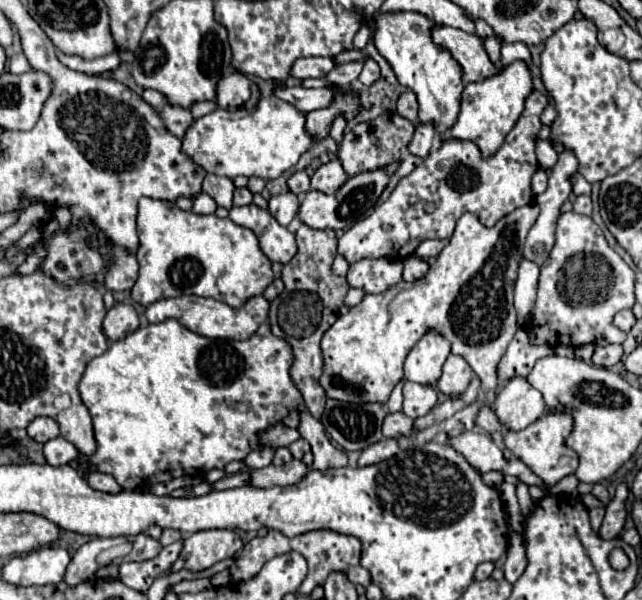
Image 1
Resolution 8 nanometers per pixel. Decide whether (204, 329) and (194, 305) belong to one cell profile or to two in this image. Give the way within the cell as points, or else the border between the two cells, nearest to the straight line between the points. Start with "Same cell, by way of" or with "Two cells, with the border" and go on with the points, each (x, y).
Same cell, by way of (208, 317)

